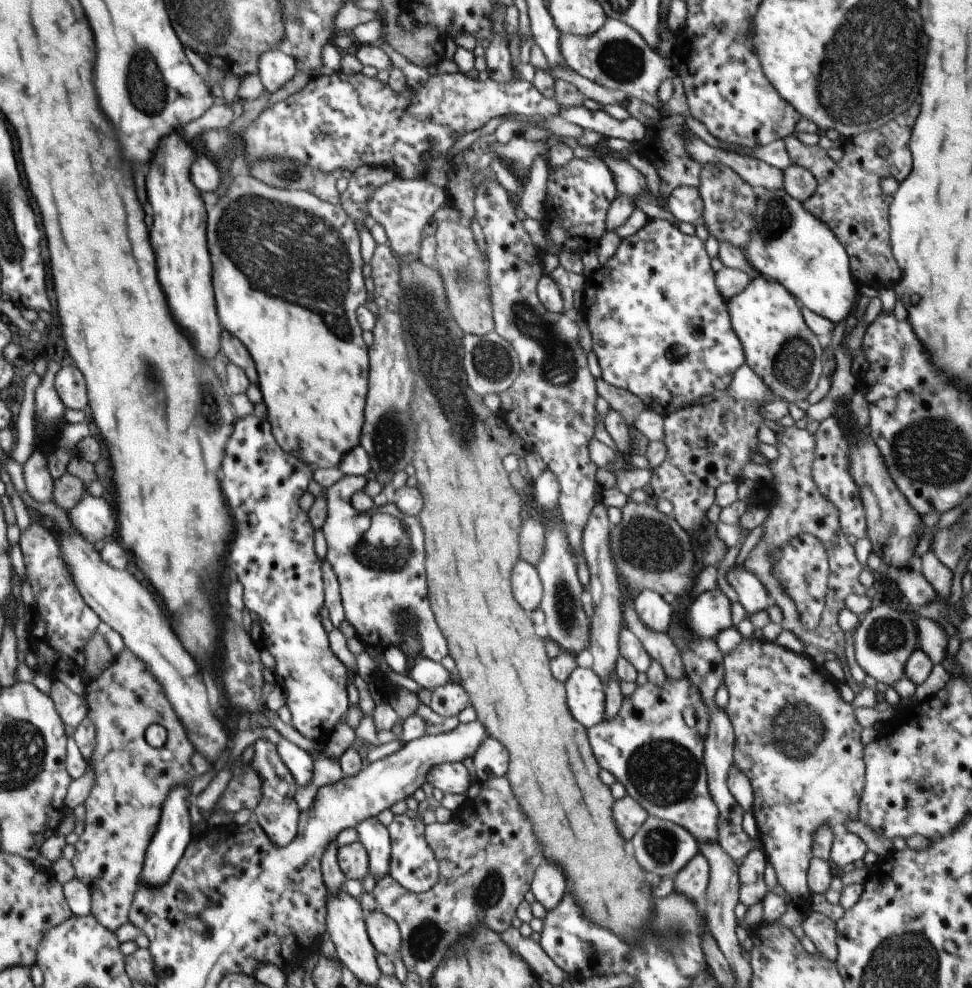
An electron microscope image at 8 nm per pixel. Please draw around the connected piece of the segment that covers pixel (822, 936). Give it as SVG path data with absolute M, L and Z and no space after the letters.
M810 911L805 914L802 928L818 950L818 954L835 962L837 958L835 922L820 912Z

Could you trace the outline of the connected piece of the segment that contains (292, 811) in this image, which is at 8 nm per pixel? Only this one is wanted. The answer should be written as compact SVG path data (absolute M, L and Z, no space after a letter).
M266 738L258 739L254 742L254 758L250 766L260 774L262 778L262 798L260 804L253 811L256 823L265 830L266 836L270 838L272 844L276 844L278 848L284 848L294 840L298 833L300 810L296 806L294 794L297 790L297 783L294 781L290 770L286 768L284 762L276 752L276 745L272 744Z

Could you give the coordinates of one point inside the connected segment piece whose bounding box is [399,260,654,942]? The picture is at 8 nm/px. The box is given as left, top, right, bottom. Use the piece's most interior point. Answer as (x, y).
(472, 517)

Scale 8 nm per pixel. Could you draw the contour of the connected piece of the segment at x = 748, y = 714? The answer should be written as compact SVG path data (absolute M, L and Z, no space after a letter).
M756 638L750 640L743 639L731 654L723 656L725 674L724 683L727 687L730 700L725 708L726 715L732 724L735 736L735 746L733 751L733 765L742 774L746 774L753 788L753 806L751 813L756 820L759 832L759 841L768 863L772 864L778 878L778 884L784 888L789 899L797 902L800 898L807 898L810 895L807 886L807 871L810 866L812 856L812 836L814 832L828 824L835 831L843 830L848 822L856 821L858 818L858 806L860 806L860 796L864 788L864 778L866 764L862 760L864 745L861 742L861 732L863 727L858 724L854 716L851 704L842 700L842 696L836 690L838 683L835 678L821 664L816 664L804 653L795 653L780 646L776 641L768 642Z

